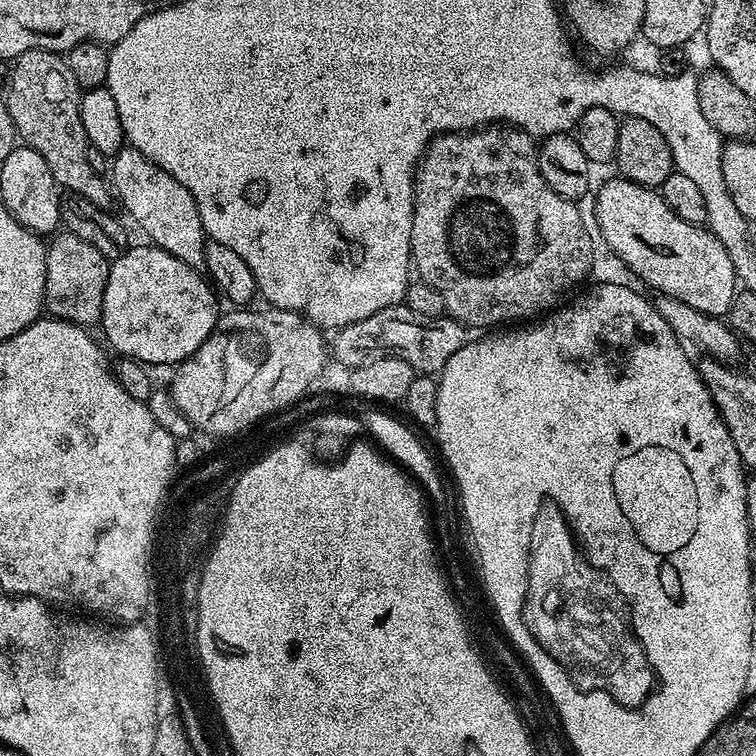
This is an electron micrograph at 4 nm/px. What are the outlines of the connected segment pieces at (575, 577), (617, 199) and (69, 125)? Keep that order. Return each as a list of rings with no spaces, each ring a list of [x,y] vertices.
[[[545,502],[534,518],[534,530],[530,534],[531,559],[544,559],[544,561],[537,566],[536,572],[529,571],[527,573],[528,593],[524,599],[524,621],[530,630],[530,634],[534,634],[534,638],[537,642],[548,651],[549,657],[551,657],[555,663],[562,665],[565,673],[571,676],[581,688],[583,688],[585,684],[600,684],[600,687],[597,689],[598,692],[605,692],[608,696],[613,696],[613,698],[615,698],[624,708],[639,708],[641,704],[647,702],[649,696],[651,696],[654,691],[652,663],[648,661],[648,656],[644,652],[644,645],[641,637],[636,637],[639,635],[637,635],[630,623],[630,613],[624,597],[621,596],[616,587],[608,581],[608,577],[605,576],[603,572],[599,572],[598,569],[592,566],[592,563],[586,558],[585,553],[581,551],[581,549],[580,552],[576,549],[575,539],[577,540],[577,537],[574,535],[573,525],[568,523],[568,520],[562,514],[560,507],[551,502]]]
[[[623,178],[608,180],[596,192],[596,224],[600,227],[600,236],[608,243],[608,248],[641,280],[653,288],[653,293],[668,295],[672,299],[684,302],[702,314],[710,317],[727,317],[732,299],[738,291],[736,271],[726,254],[726,246],[718,242],[713,232],[707,227],[690,222],[682,222],[670,206],[661,198],[659,191],[635,184]]]
[[[35,48],[17,56],[11,68],[6,99],[19,139],[46,158],[46,166],[50,166],[50,174],[54,174],[57,184],[68,192],[82,194],[82,198],[90,198],[94,206],[107,209],[114,196],[109,181],[96,173],[88,157],[90,145],[80,117],[82,89],[67,59],[59,52]]]

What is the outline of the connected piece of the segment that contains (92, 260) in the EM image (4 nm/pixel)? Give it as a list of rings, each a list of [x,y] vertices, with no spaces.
[[[67,230],[53,235],[51,240],[47,245],[44,287],[44,308],[47,315],[85,326],[99,325],[102,298],[106,294],[109,257],[104,256],[102,250],[98,250],[98,246],[90,246],[86,238],[78,238]]]

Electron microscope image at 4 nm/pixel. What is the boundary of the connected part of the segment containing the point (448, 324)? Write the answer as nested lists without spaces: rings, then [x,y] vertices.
[[[401,302],[386,310],[378,310],[378,314],[370,314],[370,318],[362,318],[362,322],[347,324],[331,337],[330,350],[337,365],[351,367],[353,364],[363,365],[384,358],[405,359],[416,374],[439,374],[450,362],[458,350],[469,339],[470,332],[447,314],[438,318],[425,318],[423,314],[414,314],[408,305]]]

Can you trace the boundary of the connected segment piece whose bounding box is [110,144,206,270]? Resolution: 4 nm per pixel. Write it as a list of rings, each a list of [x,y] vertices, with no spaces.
[[[132,145],[122,147],[111,161],[113,189],[129,216],[150,236],[155,247],[165,249],[190,267],[204,268],[206,237],[193,195],[173,175]]]

